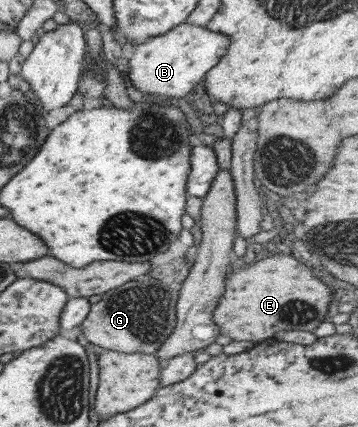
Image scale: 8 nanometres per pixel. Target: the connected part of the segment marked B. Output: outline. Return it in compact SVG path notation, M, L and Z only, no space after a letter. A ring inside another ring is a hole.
M183 22L163 35L149 37L135 45L128 59L127 77L131 85L143 93L184 98L225 53L225 43L228 43L226 35Z

